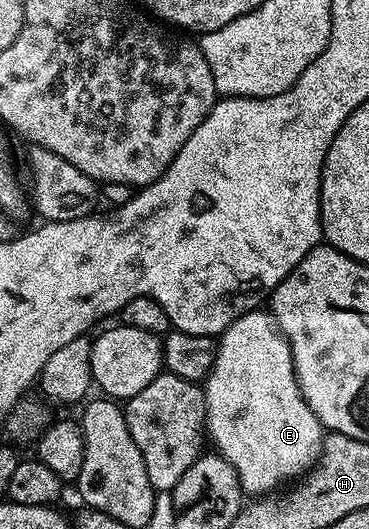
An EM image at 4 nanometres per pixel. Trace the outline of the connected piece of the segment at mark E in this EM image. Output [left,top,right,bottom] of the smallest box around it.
[204,308,324,495]

